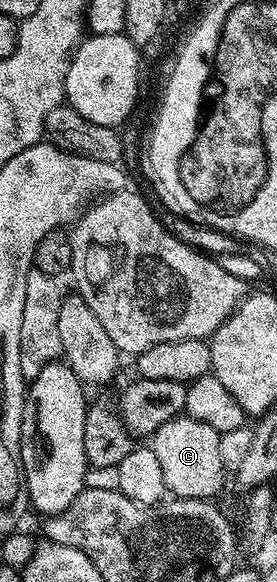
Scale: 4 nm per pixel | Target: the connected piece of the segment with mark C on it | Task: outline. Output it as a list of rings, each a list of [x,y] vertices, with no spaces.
[[[187,414],[176,415],[167,425],[159,425],[159,429],[151,436],[151,446],[159,466],[163,468],[165,490],[170,496],[178,499],[208,499],[216,500],[221,486],[225,483],[227,468],[219,458],[219,437],[221,432],[211,429],[211,425],[203,425],[203,421],[195,421]]]

